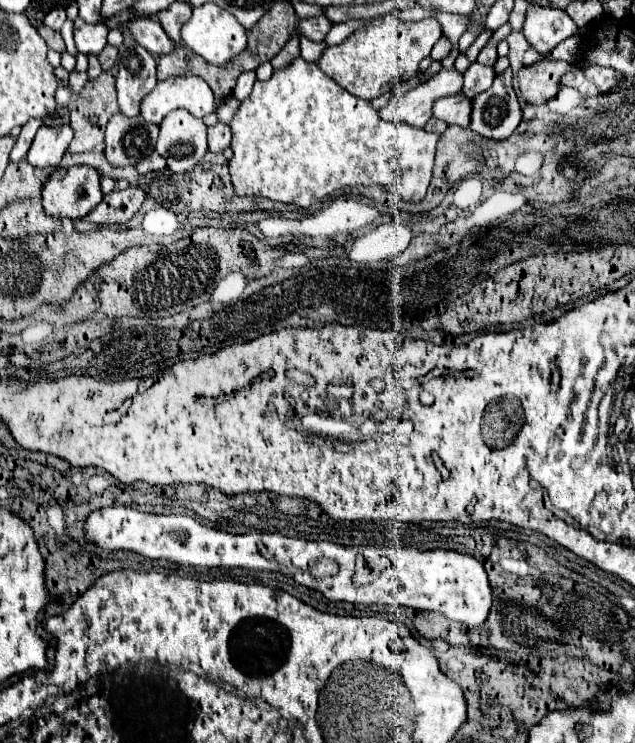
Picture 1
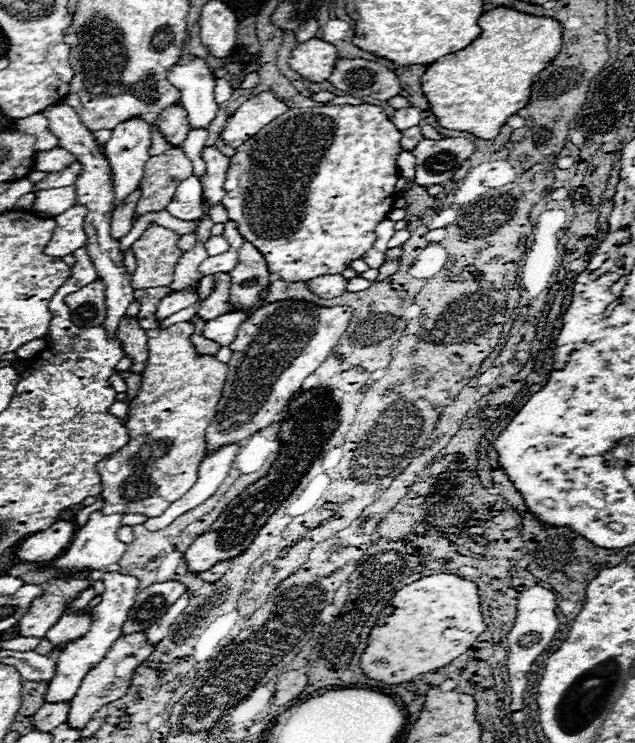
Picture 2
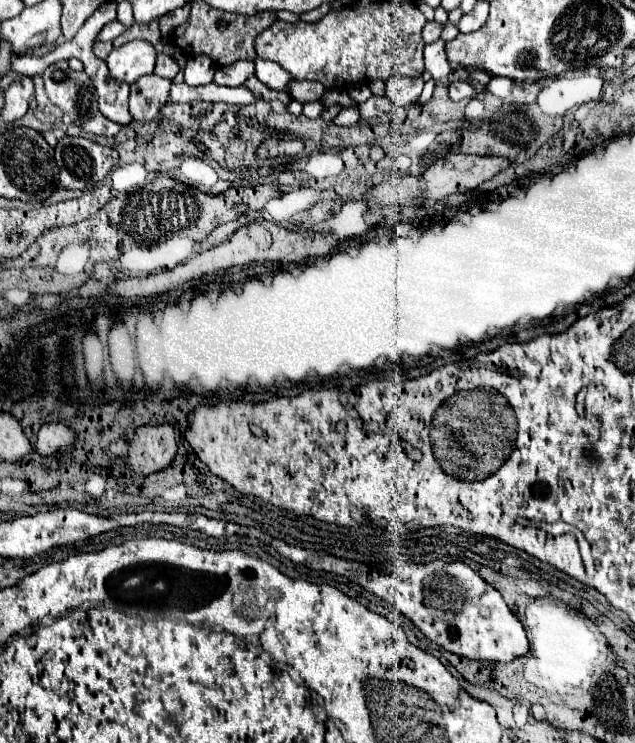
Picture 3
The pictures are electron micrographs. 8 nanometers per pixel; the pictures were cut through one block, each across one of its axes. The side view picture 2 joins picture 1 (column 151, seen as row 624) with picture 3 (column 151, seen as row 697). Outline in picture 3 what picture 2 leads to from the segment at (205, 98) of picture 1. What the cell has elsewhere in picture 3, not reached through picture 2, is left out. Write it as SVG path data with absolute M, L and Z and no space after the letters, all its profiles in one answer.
M132 40L110 52L106 64L110 74L126 84L134 84L138 78L154 72L156 66L156 50L152 44L144 40Z

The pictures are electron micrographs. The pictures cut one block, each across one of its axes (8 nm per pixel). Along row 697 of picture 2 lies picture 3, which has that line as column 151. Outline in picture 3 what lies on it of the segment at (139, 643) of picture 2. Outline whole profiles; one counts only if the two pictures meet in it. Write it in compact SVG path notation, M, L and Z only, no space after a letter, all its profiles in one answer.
M144 76L130 86L130 114L138 122L156 122L170 100L170 80L160 76Z

